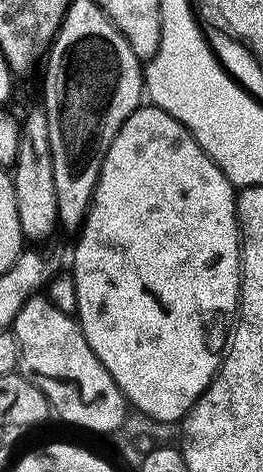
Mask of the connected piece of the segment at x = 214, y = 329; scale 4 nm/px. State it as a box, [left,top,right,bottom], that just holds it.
[71,106,241,425]

